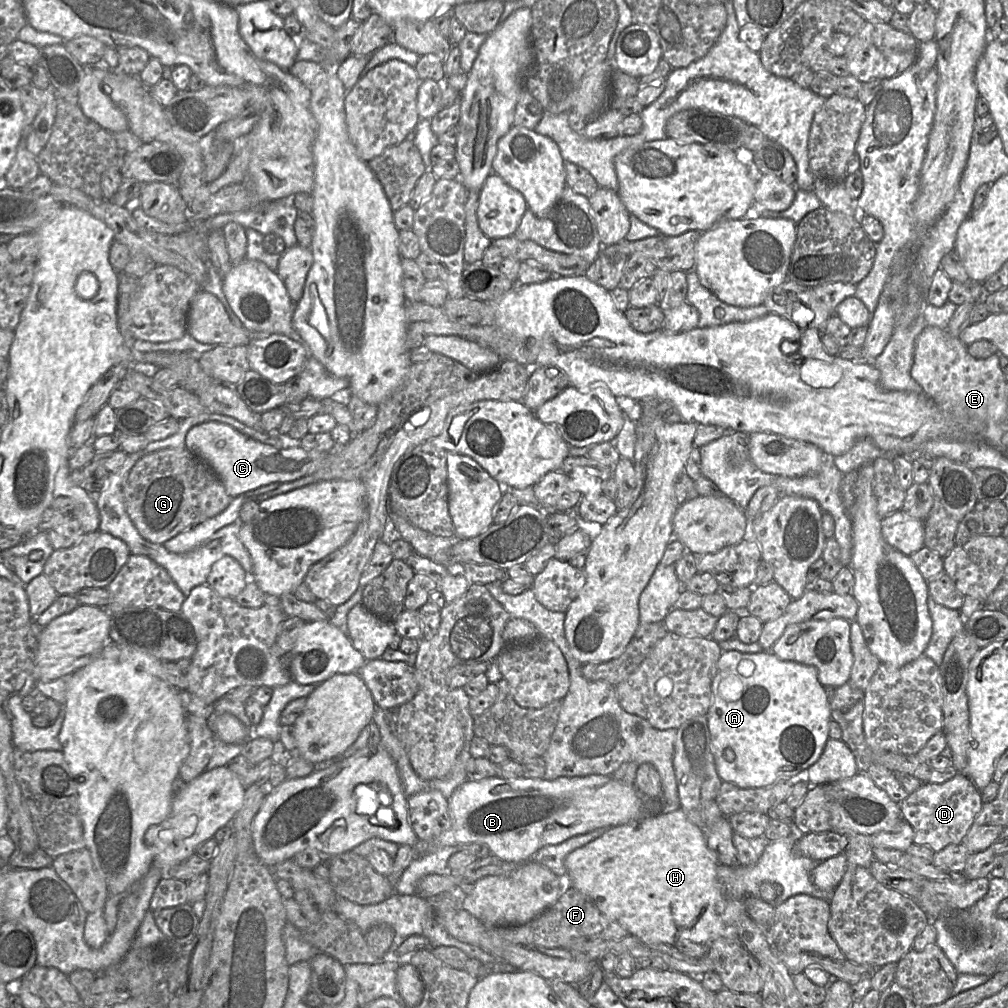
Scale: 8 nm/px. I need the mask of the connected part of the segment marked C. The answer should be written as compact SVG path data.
M206 422L192 427L186 435L185 448L210 466L232 498L273 482L292 482L310 475L324 466L330 454L306 451L300 446L275 448L220 422Z

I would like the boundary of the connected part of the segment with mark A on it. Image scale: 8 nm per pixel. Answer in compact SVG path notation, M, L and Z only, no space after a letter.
M724 651L717 663L717 674L712 682L712 703L707 713L707 721L711 736L711 752L714 756L716 772L722 782L735 784L742 789L767 787L778 779L790 779L803 771L807 771L820 758L829 739L830 706L825 688L818 681L815 667L793 661L779 659L771 651L753 654L738 651Z

